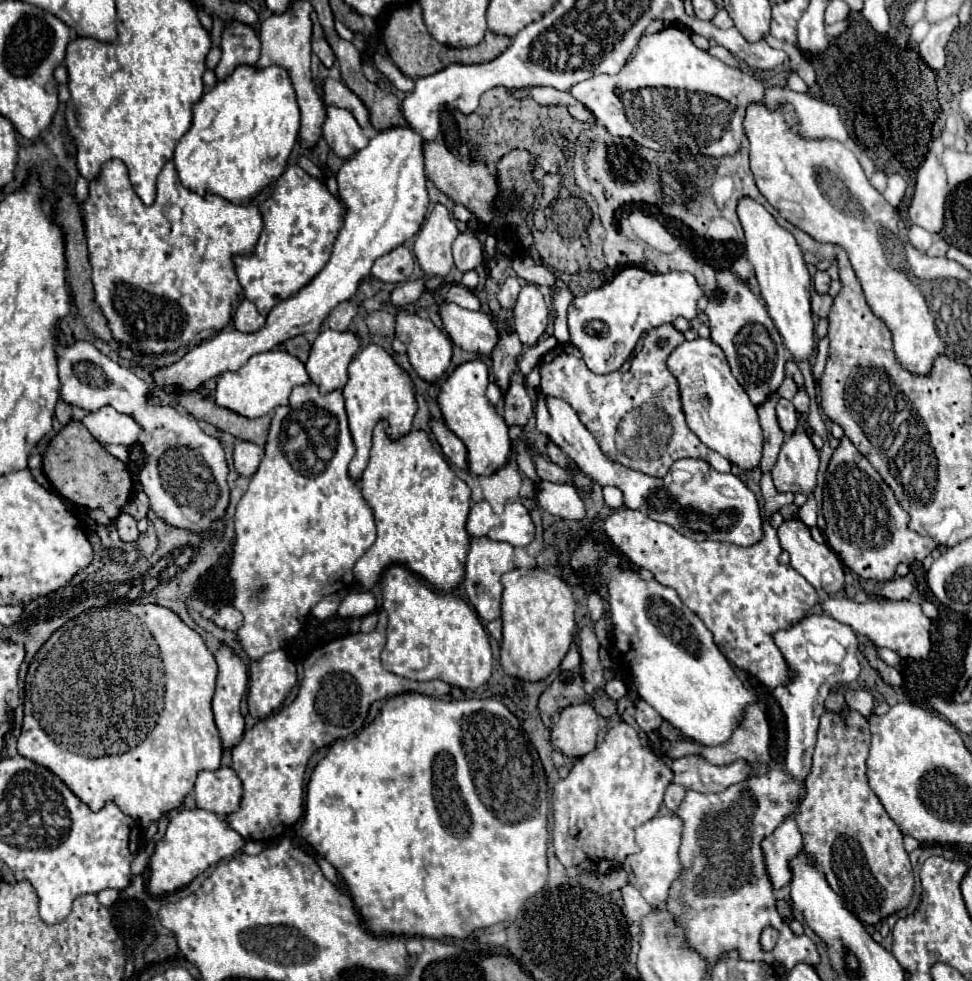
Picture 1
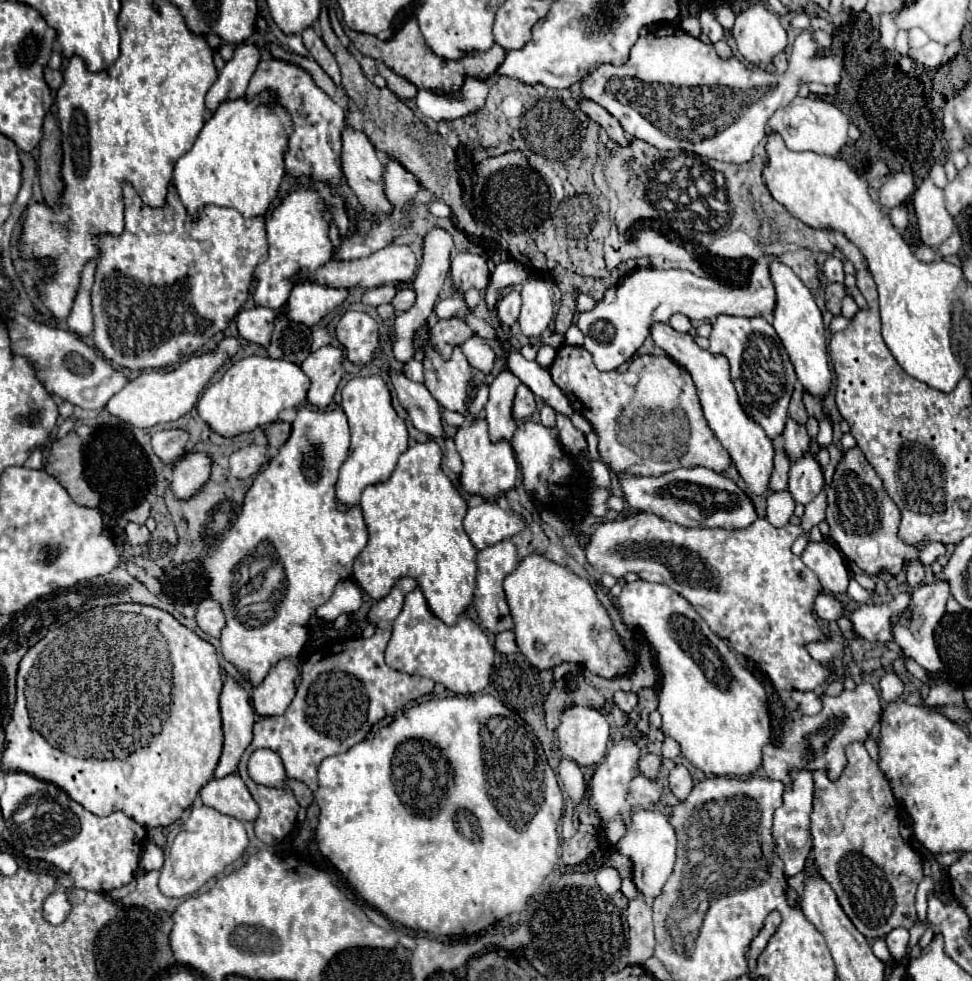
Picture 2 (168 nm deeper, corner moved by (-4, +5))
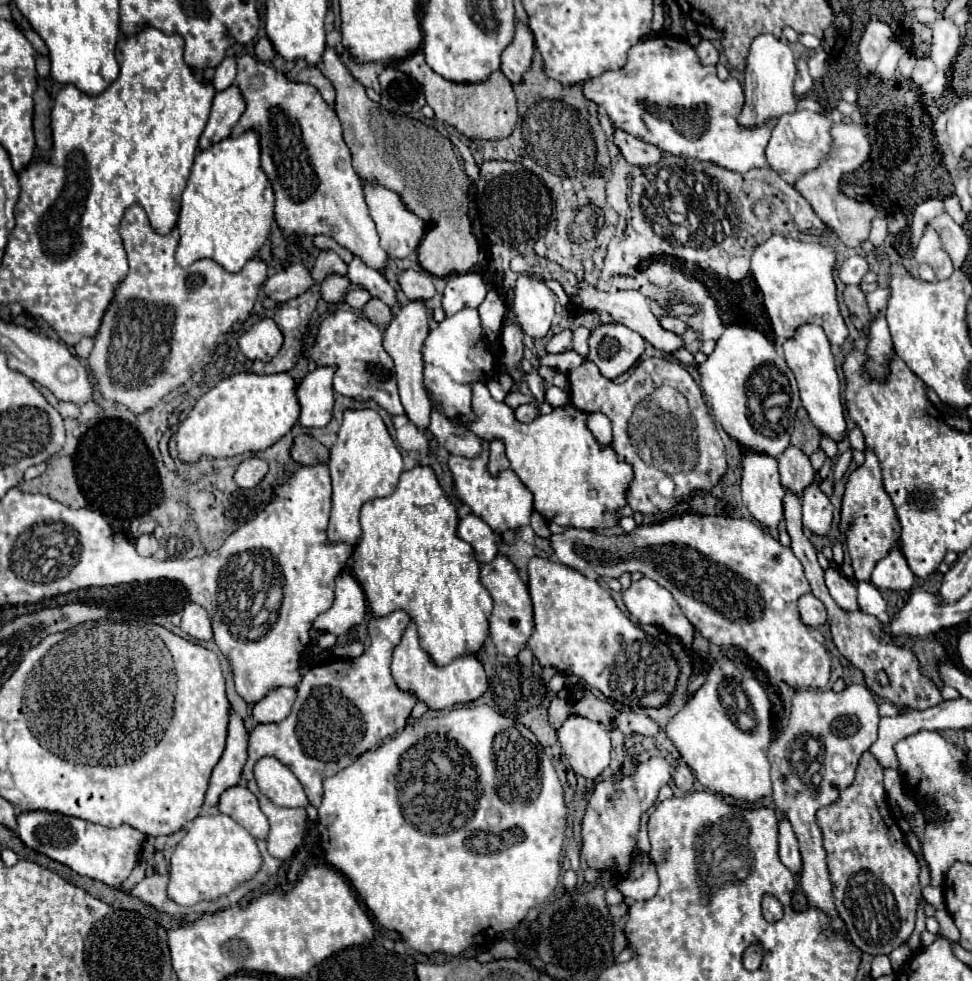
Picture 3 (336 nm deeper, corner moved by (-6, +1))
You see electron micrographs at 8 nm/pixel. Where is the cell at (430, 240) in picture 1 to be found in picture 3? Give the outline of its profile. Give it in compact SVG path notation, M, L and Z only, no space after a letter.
M412 300L406 306L402 306L400 314L390 322L390 326L386 328L386 342L384 348L386 352L392 356L394 364L396 364L396 378L398 378L398 390L400 390L400 400L406 408L406 416L418 426L418 428L426 428L430 422L430 400L428 394L424 390L424 382L422 382L422 342L428 336L428 322L432 320L432 314L426 308L424 300Z

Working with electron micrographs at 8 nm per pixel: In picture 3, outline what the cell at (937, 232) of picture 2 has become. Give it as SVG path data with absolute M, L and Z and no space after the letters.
M926 226L924 228L924 234L916 246L916 252L914 252L914 258L918 262L926 262L932 266L932 270L936 272L936 278L938 280L944 280L952 274L952 262L946 254L946 250L942 248L942 242L940 242L940 236L936 234L936 230L932 230L932 226Z

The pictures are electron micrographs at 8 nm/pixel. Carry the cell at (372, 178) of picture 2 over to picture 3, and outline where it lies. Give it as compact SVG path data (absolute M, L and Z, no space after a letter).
M364 180L364 198L366 198L366 204L368 204L370 216L376 224L376 230L378 230L378 236L380 236L380 246L392 258L406 258L410 252L414 252L418 248L418 242L420 242L422 232L426 228L426 222L406 208L400 194L378 184L376 180Z

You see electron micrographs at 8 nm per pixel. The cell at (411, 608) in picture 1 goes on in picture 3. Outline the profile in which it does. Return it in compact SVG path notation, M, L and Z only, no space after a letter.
M412 620L406 626L400 644L394 648L392 676L402 690L414 692L418 696L418 700L424 700L428 704L428 708L436 708L436 710L442 710L442 708L448 708L448 706L454 706L460 702L472 702L488 690L486 670L476 654L464 654L446 666L436 666L432 662L432 656L420 646L418 630Z

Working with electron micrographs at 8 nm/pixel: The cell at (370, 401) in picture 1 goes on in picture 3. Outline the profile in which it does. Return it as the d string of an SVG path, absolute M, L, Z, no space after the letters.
M372 408L346 410L338 438L330 448L330 476L332 476L332 514L328 526L330 542L348 542L352 546L360 540L358 514L364 502L394 492L398 476L404 470L402 454L394 444L382 416Z

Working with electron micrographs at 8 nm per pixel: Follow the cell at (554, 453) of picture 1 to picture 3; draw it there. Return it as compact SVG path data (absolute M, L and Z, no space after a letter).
M530 372L530 374L526 374L526 382L528 382L534 398L536 398L540 404L544 404L544 402L546 402L546 396L544 396L544 380L542 380L538 374Z

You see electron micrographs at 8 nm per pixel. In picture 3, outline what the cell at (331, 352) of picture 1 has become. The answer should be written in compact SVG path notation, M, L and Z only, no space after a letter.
M318 366L300 380L298 402L302 412L298 422L302 426L316 428L326 426L330 422L334 406L334 390L332 390L334 372L336 366Z

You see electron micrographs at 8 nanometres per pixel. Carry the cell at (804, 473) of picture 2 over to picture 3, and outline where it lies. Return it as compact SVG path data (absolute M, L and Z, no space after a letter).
M812 482L812 486L808 486L808 490L802 494L802 514L804 528L812 530L818 536L828 534L832 522L832 504L816 482Z

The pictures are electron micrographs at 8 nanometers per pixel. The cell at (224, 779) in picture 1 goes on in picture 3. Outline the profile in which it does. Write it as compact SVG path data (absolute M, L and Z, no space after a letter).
M236 784L228 790L224 790L216 808L218 808L218 812L230 816L234 822L244 826L254 838L266 840L268 818L262 814L256 796L244 784Z

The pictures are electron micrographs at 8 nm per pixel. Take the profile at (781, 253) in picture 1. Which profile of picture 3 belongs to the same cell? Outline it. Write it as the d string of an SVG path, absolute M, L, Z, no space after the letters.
M802 324L796 328L794 336L790 336L784 342L782 350L790 370L796 376L802 406L808 410L812 424L820 430L820 434L830 436L838 442L846 430L846 420L844 420L844 408L840 402L840 380L838 380L834 358L830 352L830 342L824 330L816 324Z

